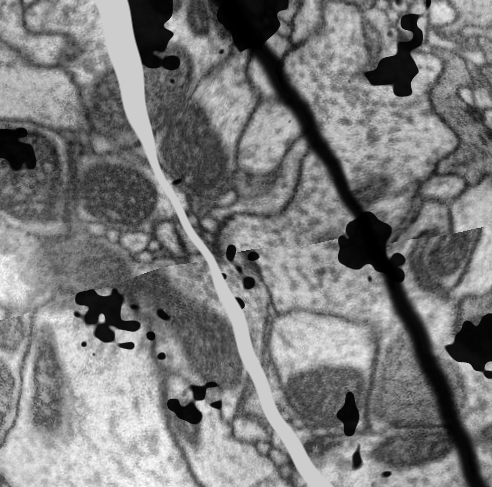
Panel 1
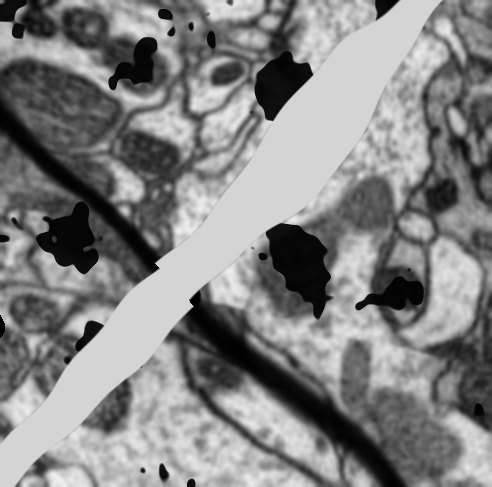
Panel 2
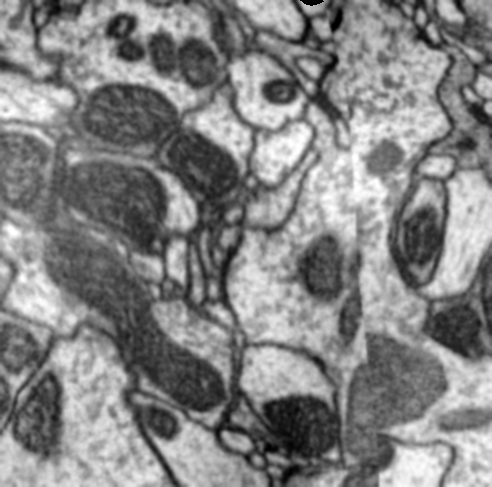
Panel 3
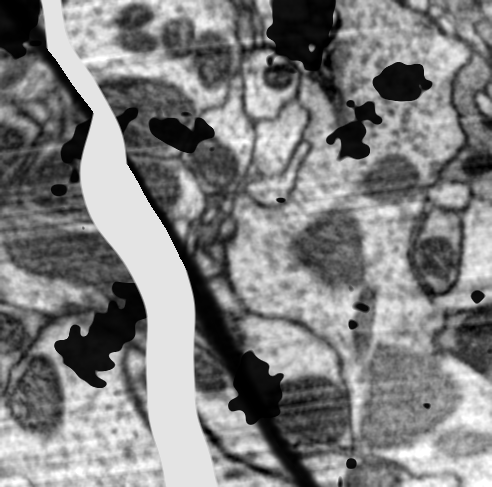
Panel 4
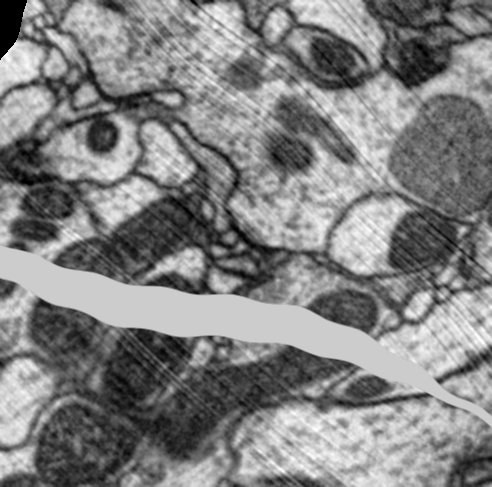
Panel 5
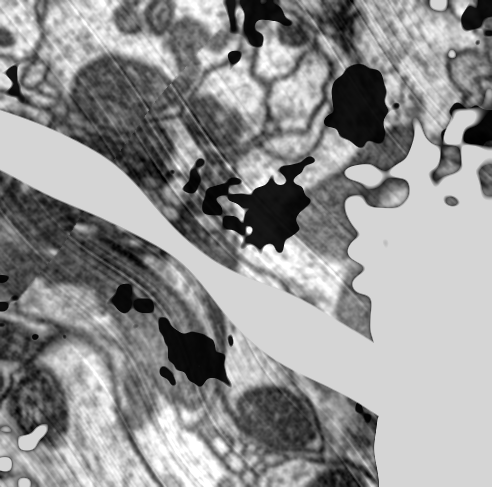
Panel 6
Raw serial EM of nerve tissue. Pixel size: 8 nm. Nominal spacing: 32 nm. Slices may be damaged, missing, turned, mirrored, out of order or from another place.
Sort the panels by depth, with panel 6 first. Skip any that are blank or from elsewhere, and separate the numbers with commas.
6, 2, 4, 3, 5, 1

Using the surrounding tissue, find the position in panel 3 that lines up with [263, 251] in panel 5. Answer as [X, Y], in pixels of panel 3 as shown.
[221, 296]

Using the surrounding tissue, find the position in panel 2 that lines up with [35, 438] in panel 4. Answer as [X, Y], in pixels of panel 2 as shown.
[97, 429]

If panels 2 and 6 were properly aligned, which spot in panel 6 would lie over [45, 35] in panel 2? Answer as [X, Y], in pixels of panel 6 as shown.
[134, 31]

